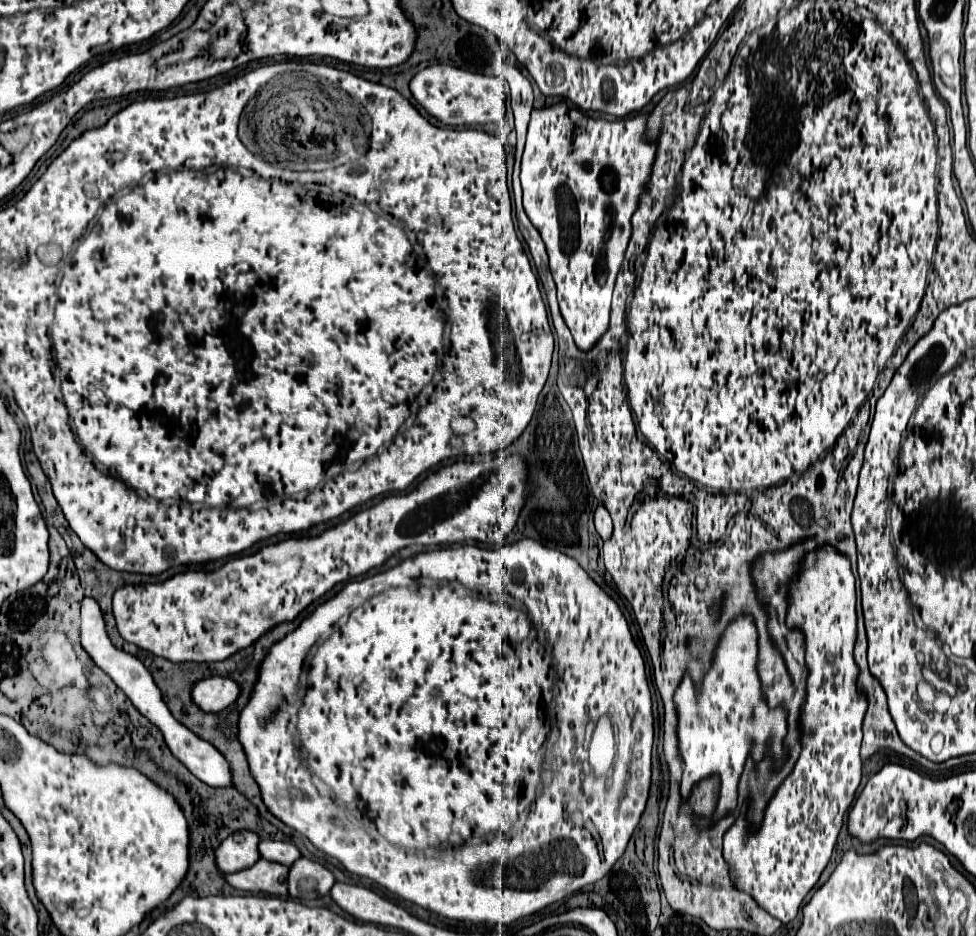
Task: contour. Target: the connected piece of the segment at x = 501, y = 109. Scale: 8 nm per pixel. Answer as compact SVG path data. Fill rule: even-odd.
M437 63L419 71L411 79L411 93L417 103L443 125L467 127L497 123L505 117L505 79L489 77L481 73L471 73L457 69L453 65Z

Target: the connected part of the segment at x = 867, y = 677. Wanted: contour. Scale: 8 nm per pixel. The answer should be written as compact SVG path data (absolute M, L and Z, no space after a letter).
M859 613L859 629L857 629L857 643L855 643L855 663L859 665L859 679L857 679L857 691L863 693L867 697L867 713L865 713L865 719L863 719L863 745L861 745L861 759L867 761L873 753L877 753L879 749L891 749L895 747L897 753L905 755L905 757L911 757L913 761L921 763L923 767L927 769L941 769L943 765L937 765L937 763L931 763L929 759L925 759L923 755L917 755L911 747L905 747L905 743L901 743L901 739L897 739L897 729L893 727L893 719L889 719L889 711L887 711L887 697L883 693L883 687L877 683L877 679L873 679L873 675L869 673L867 669L867 659L865 659L865 653L867 653L867 639L865 639L865 629L863 629L863 621L861 621L861 613Z

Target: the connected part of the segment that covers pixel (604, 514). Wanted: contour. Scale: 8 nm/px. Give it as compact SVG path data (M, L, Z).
M599 505L597 511L595 511L595 527L597 527L597 533L601 535L603 541L607 541L613 533L613 523L611 523L609 511L603 505Z

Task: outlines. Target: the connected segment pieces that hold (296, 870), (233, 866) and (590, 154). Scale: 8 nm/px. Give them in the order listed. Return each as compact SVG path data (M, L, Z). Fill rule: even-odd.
M301 857L291 865L289 871L289 895L313 899L319 895L327 895L335 885L335 875L321 863L313 859Z
M237 831L233 835L229 835L217 849L217 867L225 873L235 873L235 871L241 871L241 869L247 869L251 865L255 865L259 861L259 845L261 837L255 833L255 831Z
M565 103L533 109L521 161L521 187L525 213L541 233L541 239L547 247L549 269L557 285L561 315L571 329L577 347L585 351L593 347L593 343L597 343L597 337L601 337L605 333L605 327L609 327L611 293L625 247L629 243L629 219L637 209L637 195L641 193L641 187L645 187L645 179L649 179L649 167L653 165L655 147L645 141L647 115L621 119L617 123L609 123L605 119L589 119L587 127L581 129L571 143L569 137L573 125L582 117L583 114L578 109L569 109Z

